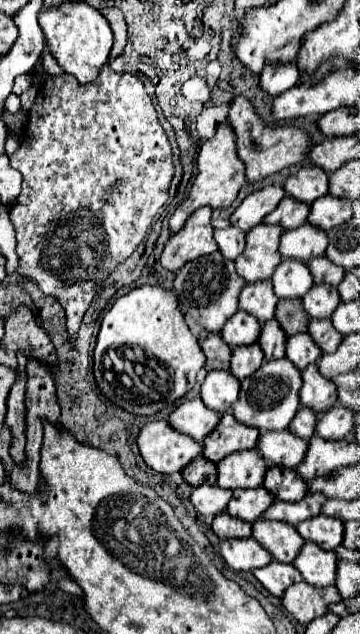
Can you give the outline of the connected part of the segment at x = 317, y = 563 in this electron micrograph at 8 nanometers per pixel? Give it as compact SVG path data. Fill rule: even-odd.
M305 542L297 558L293 560L293 566L299 570L305 582L317 588L331 586L337 574L337 554L321 550L313 542Z

